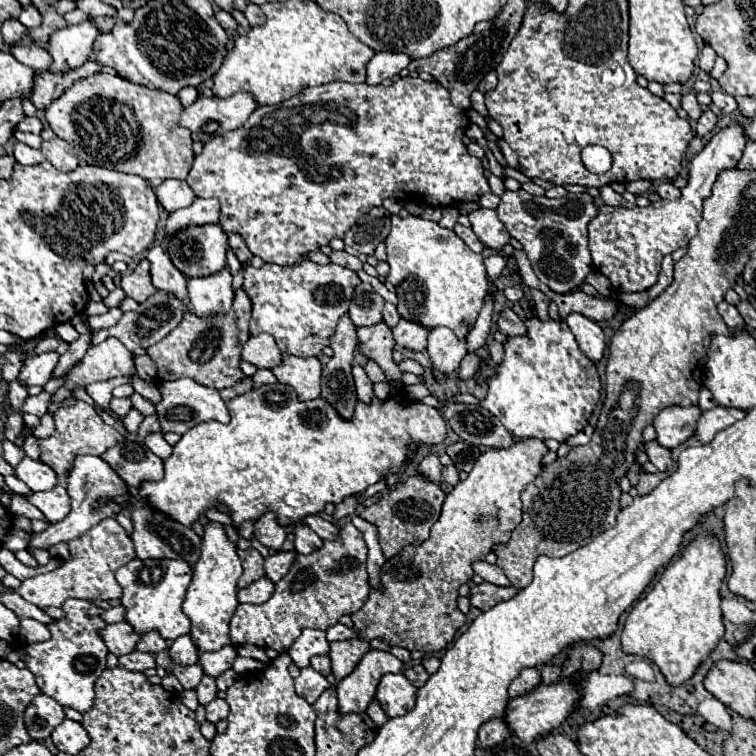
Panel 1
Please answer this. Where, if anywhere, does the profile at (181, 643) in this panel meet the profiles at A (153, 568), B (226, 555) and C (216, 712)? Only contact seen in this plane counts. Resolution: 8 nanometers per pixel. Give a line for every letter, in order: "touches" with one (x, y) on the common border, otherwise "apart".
A: touches (178, 636)
B: touches (193, 643)
C: apart

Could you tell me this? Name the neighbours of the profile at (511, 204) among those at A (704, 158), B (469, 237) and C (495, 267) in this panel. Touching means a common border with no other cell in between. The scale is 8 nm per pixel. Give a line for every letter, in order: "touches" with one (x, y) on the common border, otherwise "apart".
A: touches (587, 240)
B: apart
C: apart

